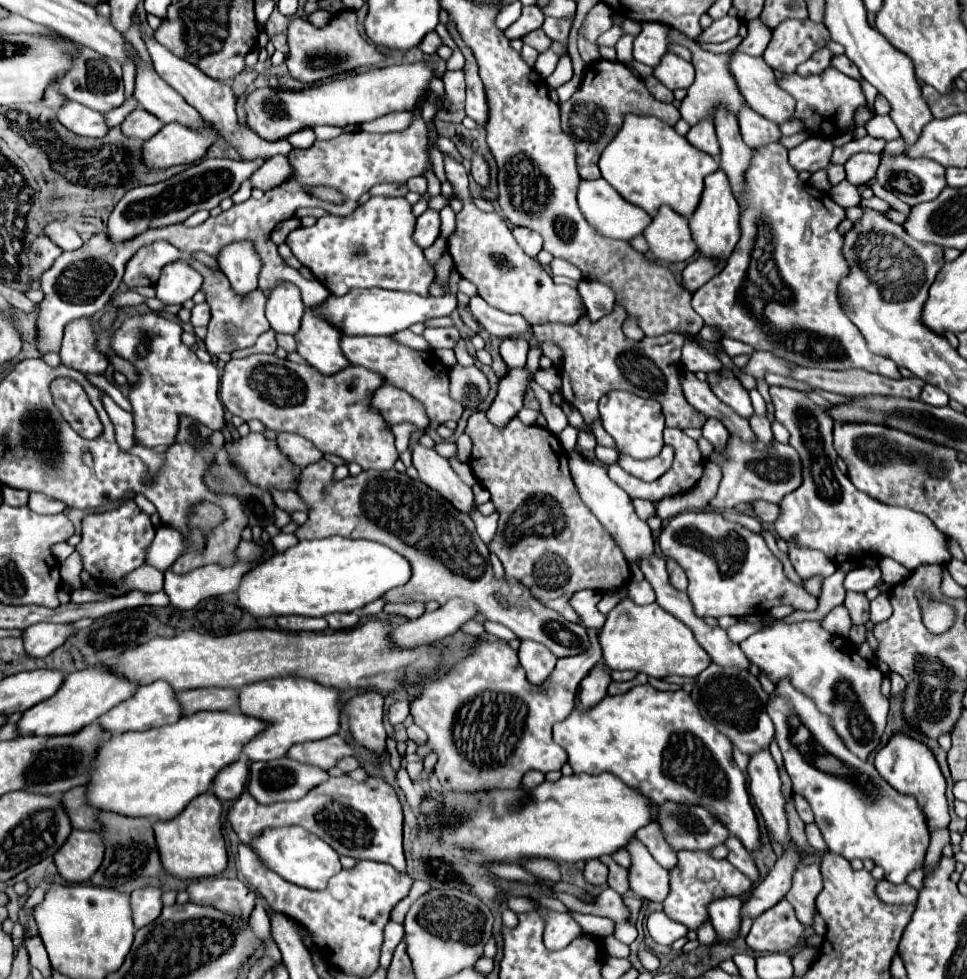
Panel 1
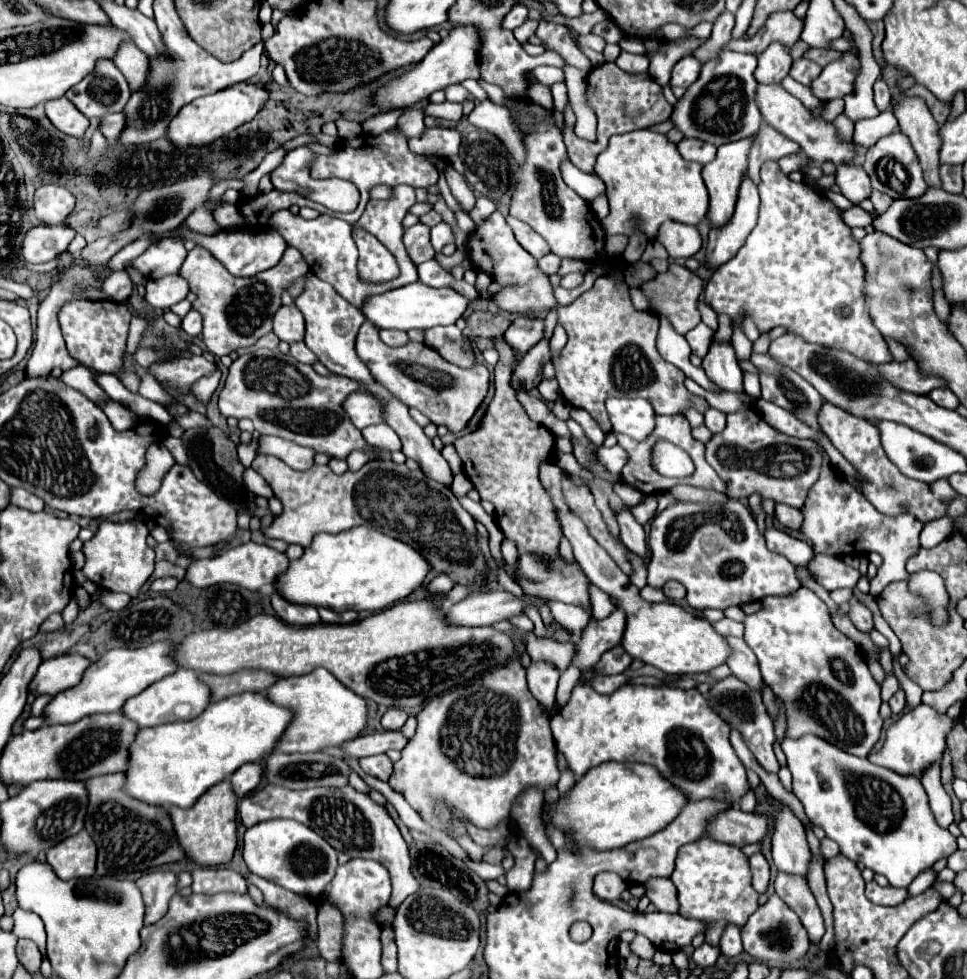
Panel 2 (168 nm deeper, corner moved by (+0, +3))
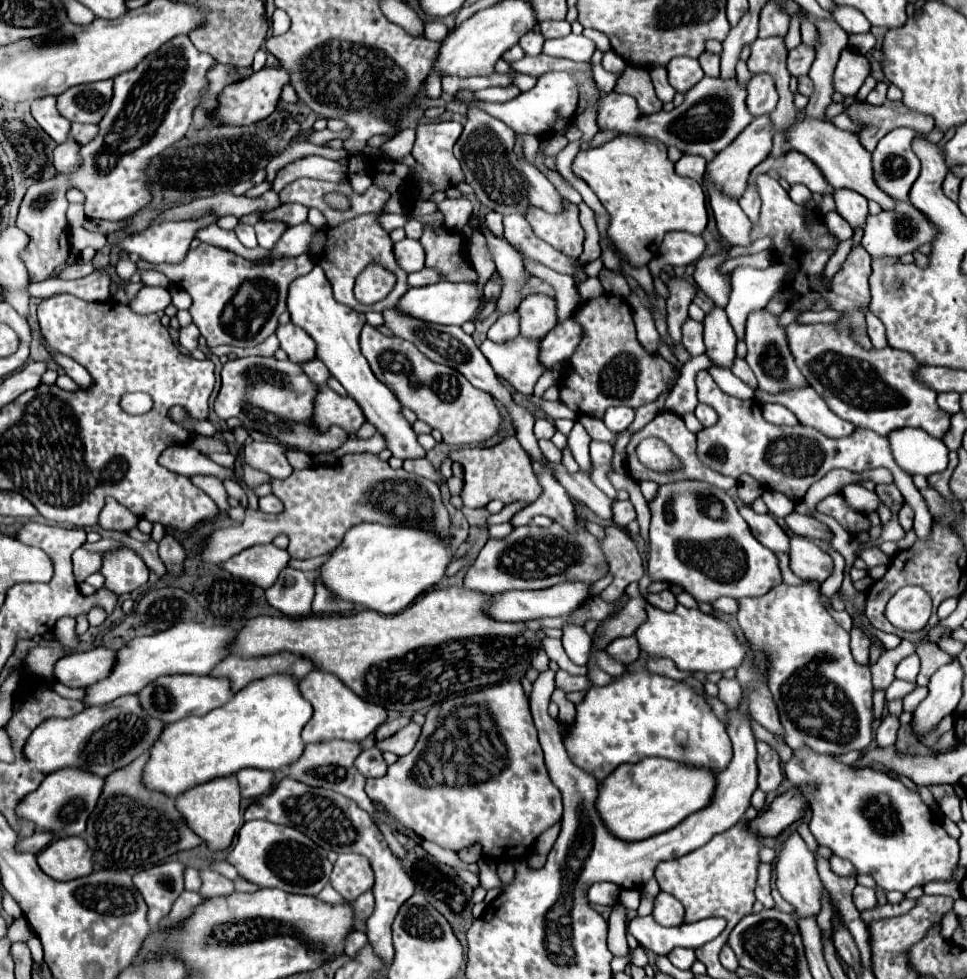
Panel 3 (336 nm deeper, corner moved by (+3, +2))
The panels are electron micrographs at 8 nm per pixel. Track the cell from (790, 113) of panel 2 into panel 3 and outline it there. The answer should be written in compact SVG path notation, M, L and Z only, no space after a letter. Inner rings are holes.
M799 115L799 121L789 129L789 143L795 151L807 155L823 173L825 179L835 189L851 189L859 195L863 195L869 201L875 201L881 205L883 211L893 211L897 201L889 197L885 191L881 191L873 179L873 159L871 153L859 143L859 137L855 133L837 129L829 121L813 121L803 115Z

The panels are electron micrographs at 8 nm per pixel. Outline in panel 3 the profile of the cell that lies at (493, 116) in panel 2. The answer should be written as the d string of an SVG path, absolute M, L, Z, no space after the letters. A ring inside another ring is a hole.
M519 159L519 163L521 163L521 169L523 169L523 173L529 181L529 201L531 201L531 205L541 207L543 211L547 211L551 215L561 213L565 209L565 205L563 205L557 189L549 183L549 179L543 173L539 173L529 161Z

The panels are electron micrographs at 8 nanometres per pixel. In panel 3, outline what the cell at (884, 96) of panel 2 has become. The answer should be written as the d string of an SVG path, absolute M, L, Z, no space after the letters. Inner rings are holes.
M881 81L881 83L877 83L875 89L869 93L867 103L871 103L871 105L883 105L885 99L887 99L887 83Z

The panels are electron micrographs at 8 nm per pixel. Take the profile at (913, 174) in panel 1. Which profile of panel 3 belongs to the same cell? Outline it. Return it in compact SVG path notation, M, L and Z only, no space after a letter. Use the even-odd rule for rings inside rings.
M893 129L879 141L873 153L877 185L897 201L907 201L911 185L921 173L921 161L911 149L913 139L913 129Z

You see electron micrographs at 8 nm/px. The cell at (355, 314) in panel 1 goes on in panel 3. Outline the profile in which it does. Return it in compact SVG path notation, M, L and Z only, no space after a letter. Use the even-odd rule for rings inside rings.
M439 281L433 285L409 289L397 305L401 305L401 313L411 313L411 317L421 317L421 321L433 321L439 325L463 325L467 321L473 321L481 303L483 303L483 291L475 283L443 283L443 281Z

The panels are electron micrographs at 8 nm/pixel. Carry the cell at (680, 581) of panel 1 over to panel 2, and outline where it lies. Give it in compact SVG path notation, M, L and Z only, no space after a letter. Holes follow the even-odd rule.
M668 580L662 588L662 592L668 596L668 598L674 598L674 600L680 600L686 596L686 588L678 582L678 580Z

